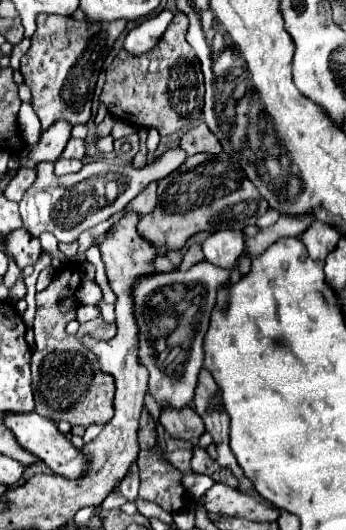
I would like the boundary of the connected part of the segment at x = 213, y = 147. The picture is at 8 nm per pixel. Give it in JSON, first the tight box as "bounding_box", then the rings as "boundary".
{"bounding_box":[180,124,222,156],"boundary":[[[200,124],[192,130],[188,130],[182,140],[180,146],[186,150],[188,156],[194,156],[198,152],[210,152],[210,154],[220,154],[222,146],[216,140],[216,136],[210,132],[210,128],[206,124]]]}

